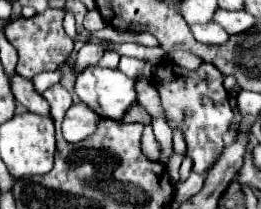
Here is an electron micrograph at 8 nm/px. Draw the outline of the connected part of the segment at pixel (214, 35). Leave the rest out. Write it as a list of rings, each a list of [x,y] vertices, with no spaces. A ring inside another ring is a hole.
[[[210,23],[210,25],[190,25],[194,37],[200,41],[200,43],[214,43],[214,45],[222,45],[228,41],[228,33],[216,25],[216,23]]]

